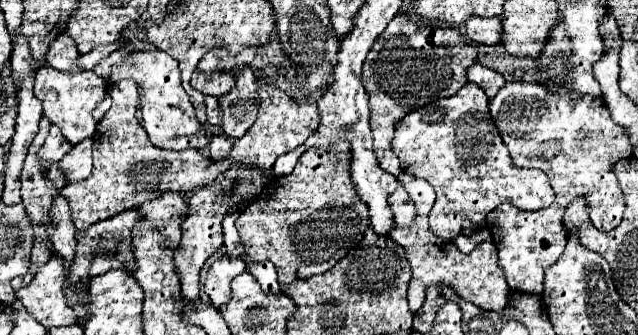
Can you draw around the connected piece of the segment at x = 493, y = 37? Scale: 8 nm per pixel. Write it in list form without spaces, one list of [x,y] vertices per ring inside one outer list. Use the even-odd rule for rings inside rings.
[[[470,17],[466,21],[466,35],[482,45],[498,45],[502,41],[502,21],[500,17]]]

